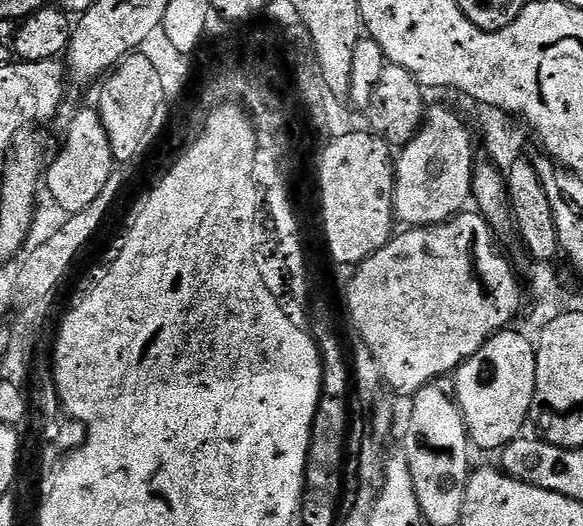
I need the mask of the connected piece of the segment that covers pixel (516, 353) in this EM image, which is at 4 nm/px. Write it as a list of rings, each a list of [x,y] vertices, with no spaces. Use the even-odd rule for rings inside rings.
[[[501,330],[486,341],[454,373],[454,399],[468,427],[468,438],[480,448],[502,450],[528,424],[535,396],[536,345],[520,332]]]

